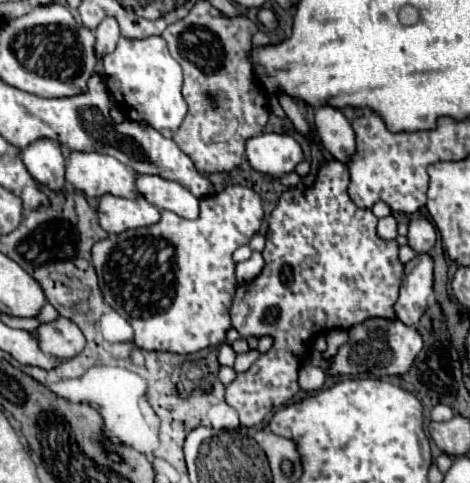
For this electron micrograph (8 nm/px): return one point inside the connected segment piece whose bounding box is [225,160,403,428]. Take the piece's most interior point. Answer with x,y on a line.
325,267

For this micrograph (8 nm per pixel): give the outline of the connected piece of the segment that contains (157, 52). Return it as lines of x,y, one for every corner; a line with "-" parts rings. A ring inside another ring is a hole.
121,36
113,54
103,56
103,62
107,68
107,90
117,102
115,106
123,112
123,116
127,120
153,126
165,138
173,138
187,114
187,102
181,96
181,66
169,54
165,40
161,36
149,36
143,40

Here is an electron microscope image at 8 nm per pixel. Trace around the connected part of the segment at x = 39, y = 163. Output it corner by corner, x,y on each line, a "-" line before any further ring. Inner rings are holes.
39,138
23,148
23,164
29,174
49,186
51,190
61,190
65,184
65,158
61,146
51,138

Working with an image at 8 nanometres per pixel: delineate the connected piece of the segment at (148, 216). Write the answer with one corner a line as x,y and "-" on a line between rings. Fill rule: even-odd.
103,194
97,208
99,224
109,234
121,234
131,228
151,226
159,220
161,212
137,194
137,198
119,198
113,194

